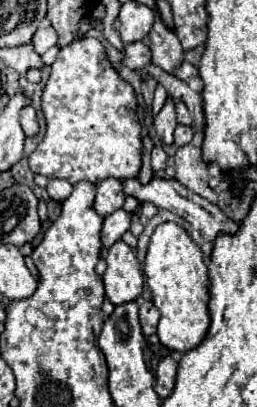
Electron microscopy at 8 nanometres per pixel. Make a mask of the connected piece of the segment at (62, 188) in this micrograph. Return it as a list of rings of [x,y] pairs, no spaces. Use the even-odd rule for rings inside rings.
[[[50,180],[48,182],[48,194],[56,202],[64,202],[72,192],[72,186],[66,180]]]

